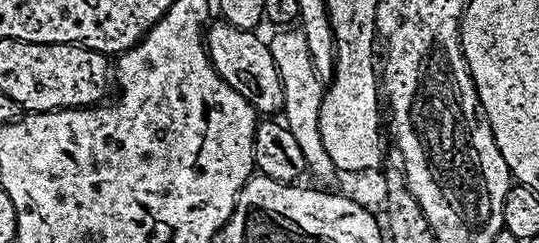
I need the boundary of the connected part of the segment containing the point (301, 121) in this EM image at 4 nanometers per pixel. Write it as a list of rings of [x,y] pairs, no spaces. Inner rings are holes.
[[[280,29],[275,33],[277,35],[273,39],[267,40],[267,45],[282,85],[282,122],[290,129],[290,133],[294,133],[294,141],[298,141],[298,149],[302,149],[304,165],[310,175],[312,171],[316,179],[337,178],[336,166],[334,161],[330,161],[330,153],[326,153],[326,145],[322,145],[322,133],[318,129],[318,117],[326,87],[316,76],[314,61],[310,61],[310,49],[306,46],[306,37],[298,29]]]

